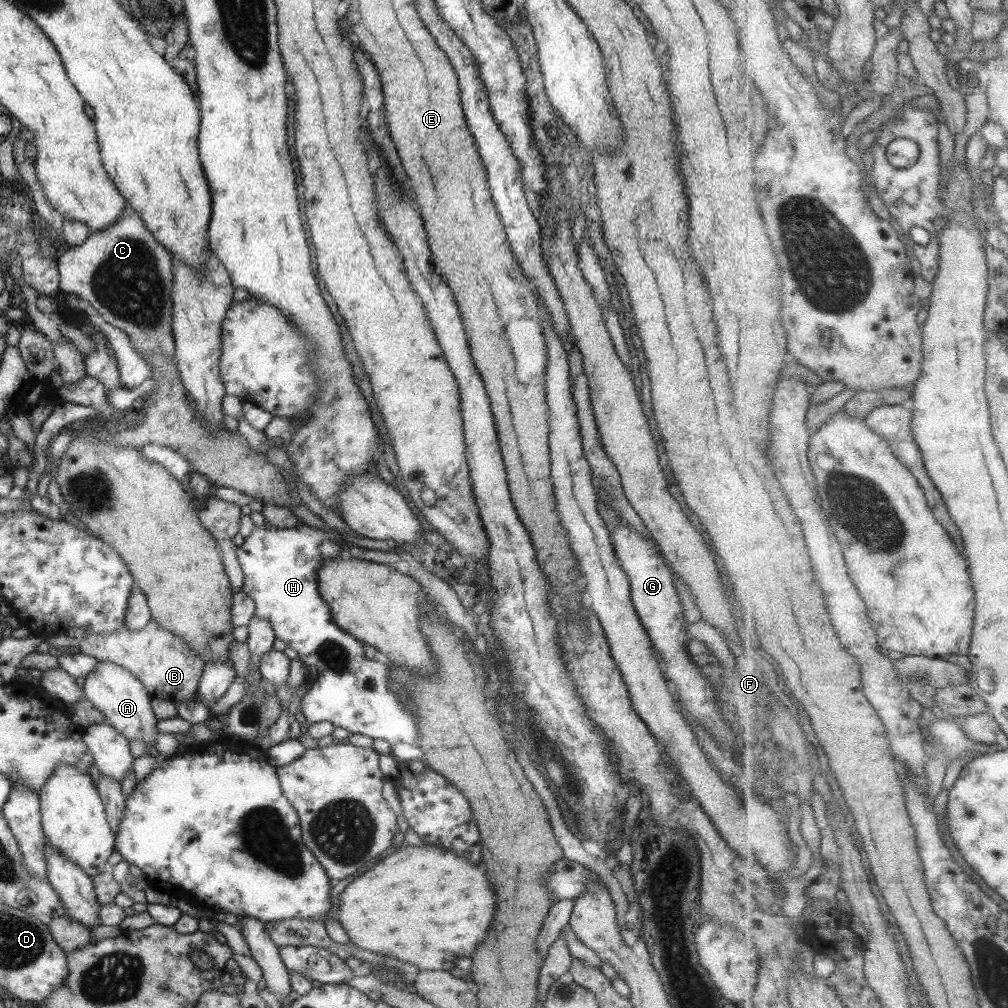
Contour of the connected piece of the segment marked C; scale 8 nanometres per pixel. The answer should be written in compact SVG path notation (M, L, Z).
M125 201L119 221L97 233L89 233L81 246L68 248L55 261L59 270L59 290L87 300L108 324L129 336L142 358L152 353L173 356L173 256L156 242L128 201Z

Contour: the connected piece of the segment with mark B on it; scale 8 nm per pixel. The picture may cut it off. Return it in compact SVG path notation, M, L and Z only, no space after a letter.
M154 621L148 622L142 630L130 630L124 626L116 630L114 634L90 634L86 631L82 638L71 638L66 634L59 634L46 639L44 641L55 648L78 647L81 653L92 656L98 661L112 662L116 666L122 666L124 670L132 672L138 678L152 697L173 703L190 701L189 698L198 688L205 666L200 656L188 648L184 639L164 630Z

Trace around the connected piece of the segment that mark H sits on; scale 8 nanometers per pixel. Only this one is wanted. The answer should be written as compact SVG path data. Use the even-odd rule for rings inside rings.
M299 522L299 526L297 528L286 528L279 529L275 526L266 524L266 527L255 526L255 529L252 531L252 534L248 535L248 538L244 539L243 544L238 545L236 549L237 559L242 567L243 573L245 574L242 591L256 604L256 608L254 610L254 616L264 619L270 622L272 625L272 631L274 631L274 637L276 639L283 640L286 643L286 647L290 647L298 653L297 660L300 660L307 669L309 673L307 673L306 678L310 679L309 689L303 694L301 697L302 704L302 714L306 716L306 721L308 724L315 724L320 722L331 722L334 727L340 727L346 729L351 733L352 736L356 734L362 734L363 736L368 736L368 738L382 739L386 742L389 742L391 745L398 744L398 742L407 742L408 744L417 745L418 736L418 725L416 725L416 716L411 712L411 710L407 710L406 706L403 706L403 702L399 701L399 698L388 688L388 683L391 681L389 678L390 669L384 664L380 664L375 661L368 661L365 656L364 646L365 644L362 641L354 638L354 636L348 634L344 630L341 630L335 624L334 618L332 617L330 606L326 604L326 602L320 597L320 592L318 591L318 582L316 581L316 571L318 565L326 559L332 557L341 557L341 554L346 554L346 556L350 556L349 548L353 545L346 543L344 541L344 545L342 543L338 543L333 541L332 539L328 539L327 532L321 529L316 529L314 527L310 527L303 523Z

